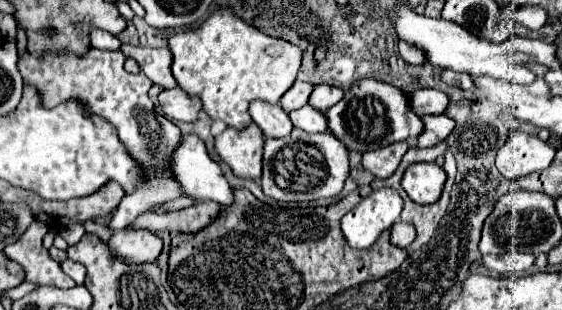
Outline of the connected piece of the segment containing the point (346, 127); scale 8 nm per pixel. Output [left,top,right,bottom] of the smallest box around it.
[324,79,424,153]

